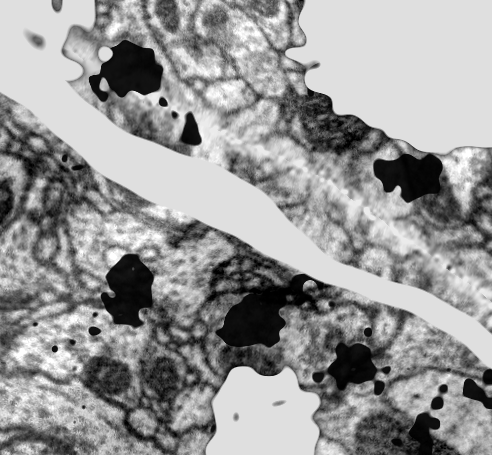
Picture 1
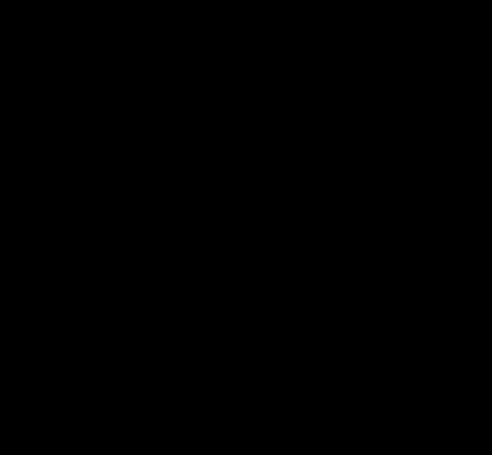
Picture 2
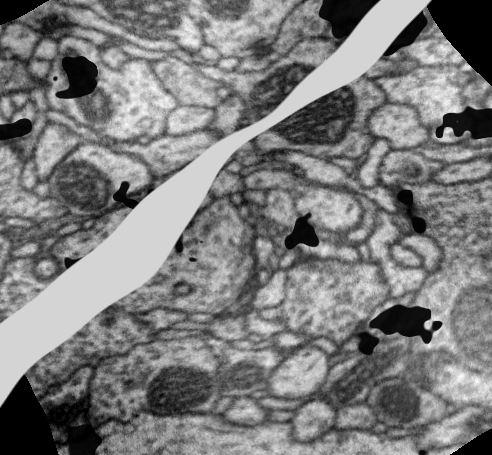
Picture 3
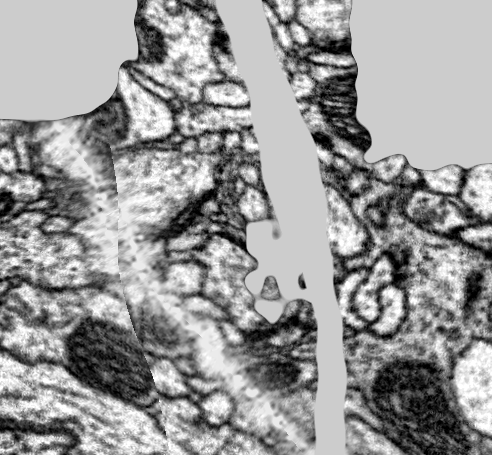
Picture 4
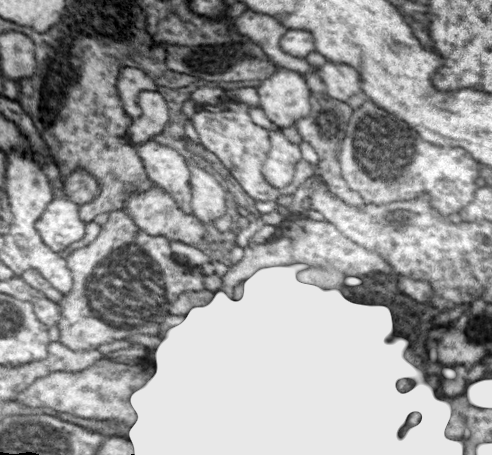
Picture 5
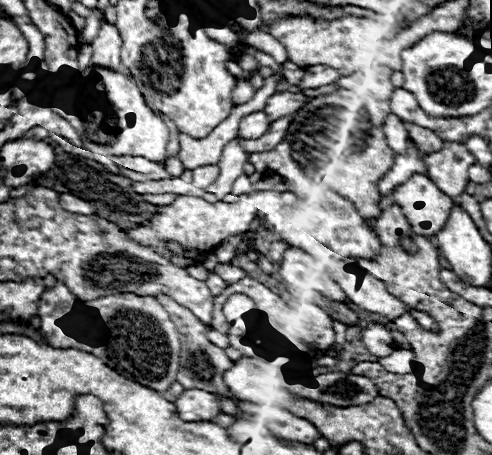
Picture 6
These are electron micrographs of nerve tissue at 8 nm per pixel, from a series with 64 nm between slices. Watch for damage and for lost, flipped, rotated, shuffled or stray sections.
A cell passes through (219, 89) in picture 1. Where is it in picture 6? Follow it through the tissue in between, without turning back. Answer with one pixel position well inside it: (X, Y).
(256, 124)

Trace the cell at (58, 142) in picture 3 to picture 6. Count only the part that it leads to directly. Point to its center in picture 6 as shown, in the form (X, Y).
(107, 50)

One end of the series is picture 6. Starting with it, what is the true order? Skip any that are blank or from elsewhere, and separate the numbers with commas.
6, 5, 4, 3, 1

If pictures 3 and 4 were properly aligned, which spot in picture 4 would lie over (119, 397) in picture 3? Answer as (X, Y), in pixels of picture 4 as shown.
(29, 332)

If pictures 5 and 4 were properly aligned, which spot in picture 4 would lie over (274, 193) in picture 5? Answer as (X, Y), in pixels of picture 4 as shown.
(197, 242)

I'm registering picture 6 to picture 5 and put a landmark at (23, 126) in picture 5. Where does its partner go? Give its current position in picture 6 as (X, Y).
(471, 293)

